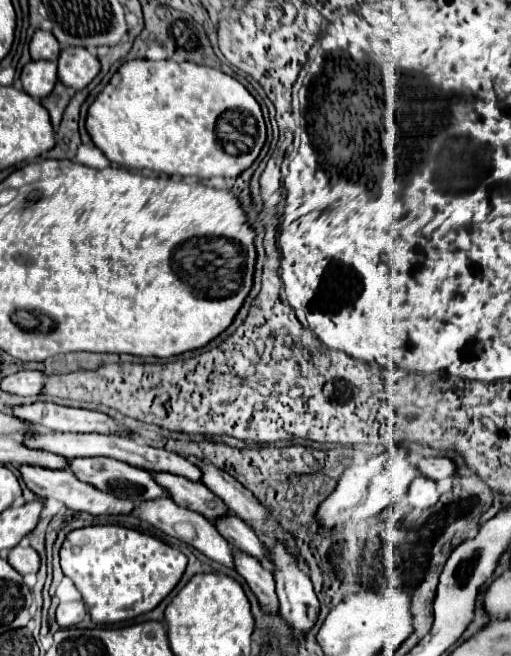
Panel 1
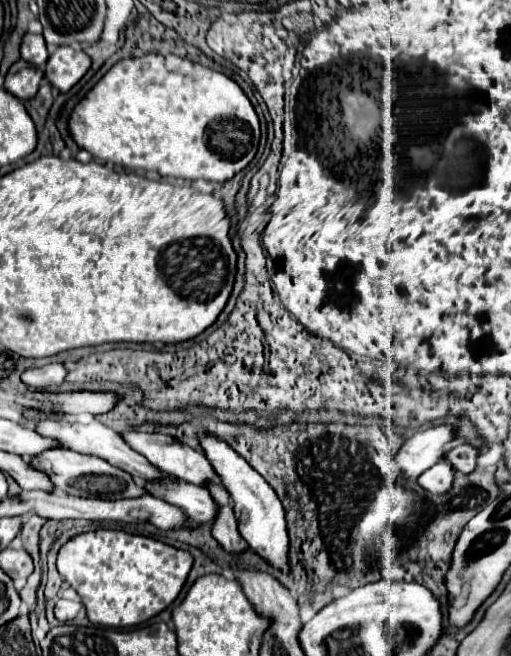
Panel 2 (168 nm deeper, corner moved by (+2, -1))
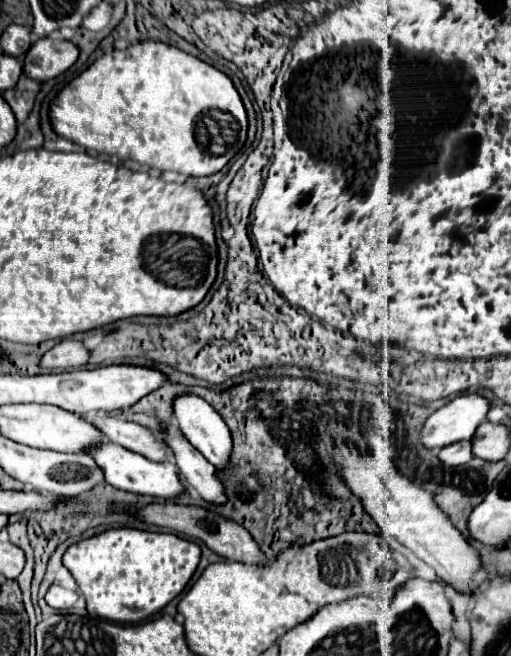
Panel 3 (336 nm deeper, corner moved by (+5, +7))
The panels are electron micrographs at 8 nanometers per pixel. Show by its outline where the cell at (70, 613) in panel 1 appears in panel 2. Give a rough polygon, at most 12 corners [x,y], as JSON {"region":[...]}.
{"region":[[60,599],[54,615],[60,623],[72,621],[80,603]]}

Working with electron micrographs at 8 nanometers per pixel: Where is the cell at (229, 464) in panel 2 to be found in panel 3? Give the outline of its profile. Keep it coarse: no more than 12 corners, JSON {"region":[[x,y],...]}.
{"region":[[195,395],[173,401],[187,441],[215,469],[231,469],[233,439]]}

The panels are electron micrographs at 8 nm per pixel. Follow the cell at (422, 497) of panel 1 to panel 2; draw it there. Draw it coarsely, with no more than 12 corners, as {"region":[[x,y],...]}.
{"region":[[448,461],[426,469],[418,477],[426,491],[446,493],[454,481]]}

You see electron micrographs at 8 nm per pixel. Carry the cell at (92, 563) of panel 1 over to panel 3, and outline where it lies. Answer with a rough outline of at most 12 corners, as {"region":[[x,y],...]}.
{"region":[[121,527],[63,555],[89,615],[135,623],[189,583],[199,545]]}

